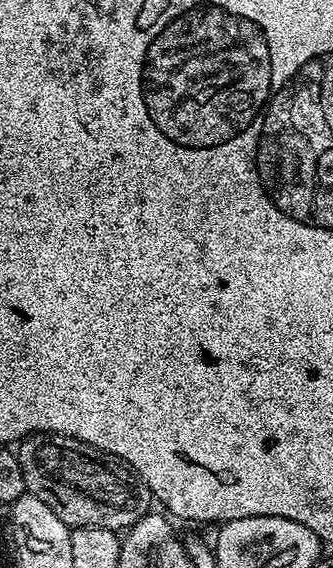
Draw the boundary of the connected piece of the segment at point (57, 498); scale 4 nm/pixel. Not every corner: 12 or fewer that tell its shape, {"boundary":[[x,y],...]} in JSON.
{"boundary":[[57,432],[19,441],[27,495],[71,529],[153,507],[126,461]]}

